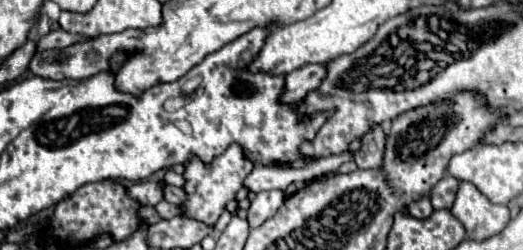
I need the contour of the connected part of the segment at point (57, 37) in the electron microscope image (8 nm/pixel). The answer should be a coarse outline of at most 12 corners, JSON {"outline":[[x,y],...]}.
{"outline":[[52,31],[38,39],[36,53],[64,49],[84,37],[68,31]]}

